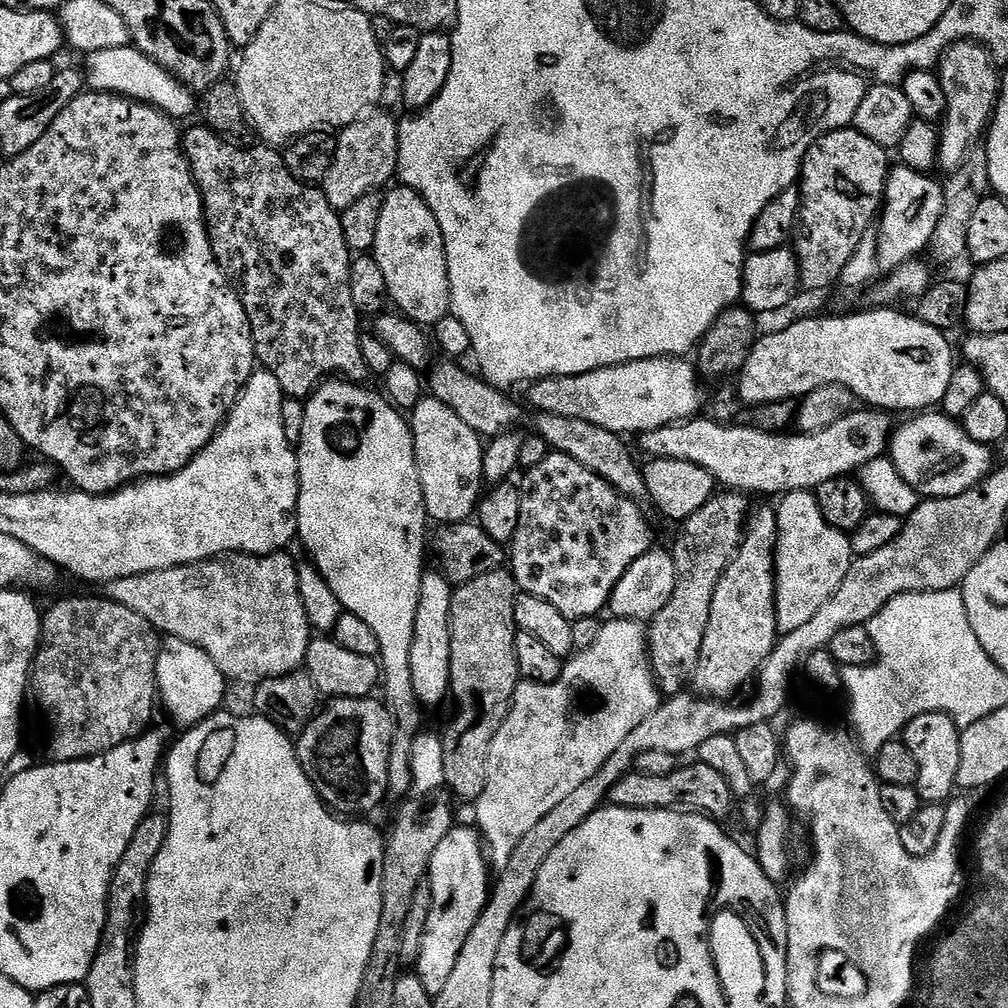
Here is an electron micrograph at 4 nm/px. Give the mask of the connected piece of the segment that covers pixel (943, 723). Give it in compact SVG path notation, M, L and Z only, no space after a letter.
M931 712L914 718L905 726L902 739L917 763L918 778L914 785L924 804L944 804L953 799L958 785L958 761L962 758L960 734L962 729L944 712Z

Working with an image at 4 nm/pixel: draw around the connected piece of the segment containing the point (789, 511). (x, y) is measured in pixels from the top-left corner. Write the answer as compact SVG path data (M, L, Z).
M815 491L786 492L779 497L779 500L780 504L775 505L776 521L778 522L778 534L776 535L776 630L777 633L783 634L799 630L806 622L810 622L810 618L814 618L814 614L818 614L818 610L822 610L822 606L826 606L826 602L842 586L842 578L846 578L854 557L849 533L834 530L834 526L830 526L830 522L826 522L826 518L822 518L822 510L818 510Z

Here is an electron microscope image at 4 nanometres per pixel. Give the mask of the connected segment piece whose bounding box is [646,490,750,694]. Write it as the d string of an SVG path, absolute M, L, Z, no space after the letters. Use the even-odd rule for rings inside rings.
M731 490L721 491L719 494L713 495L710 502L706 502L706 506L702 506L702 510L698 510L698 514L690 514L688 520L683 521L679 525L680 533L676 536L676 545L671 545L670 551L674 558L674 566L676 567L676 585L674 586L674 595L670 598L670 602L666 602L666 606L662 606L660 613L651 620L647 625L646 631L648 634L648 651L650 653L650 659L653 669L656 674L656 679L662 685L663 691L668 694L680 694L685 691L684 688L689 687L690 681L696 675L696 667L698 666L698 658L700 657L700 651L702 650L702 638L706 638L706 622L710 622L710 606L714 602L714 590L718 586L718 582L722 578L722 574L730 566L730 562L736 556L736 551L740 549L740 543L744 540L744 525L746 523L746 517L750 511L750 503L748 504L749 497L739 492L733 492Z

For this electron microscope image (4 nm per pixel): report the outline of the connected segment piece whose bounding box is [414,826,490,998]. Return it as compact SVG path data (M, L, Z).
M454 826L442 838L434 858L430 858L426 883L432 891L432 905L426 918L426 930L422 934L422 946L414 965L414 975L431 996L442 994L449 980L474 922L488 905L490 895L490 861L485 853L482 837L475 827L460 828Z

